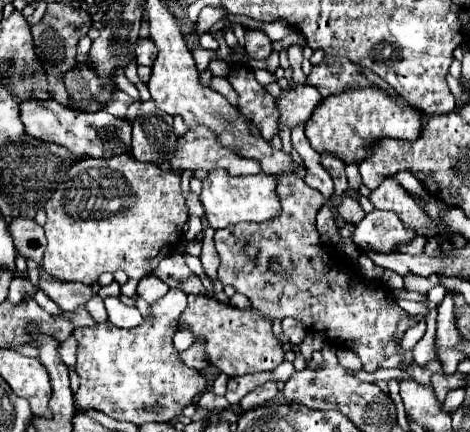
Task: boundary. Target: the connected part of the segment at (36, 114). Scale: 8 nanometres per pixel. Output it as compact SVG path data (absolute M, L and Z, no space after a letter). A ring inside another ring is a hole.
M47 99L47 103L41 101L23 101L21 103L21 121L25 125L27 135L47 141L47 143L57 143L65 149L69 149L73 159L85 159L85 157L113 157L129 151L131 143L131 121L129 119L119 119L109 115L105 109L97 113L77 113L55 99Z

